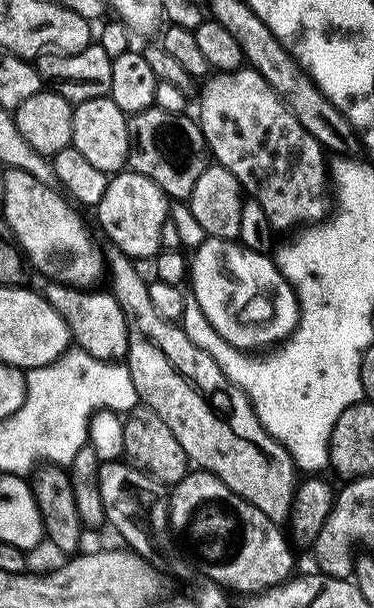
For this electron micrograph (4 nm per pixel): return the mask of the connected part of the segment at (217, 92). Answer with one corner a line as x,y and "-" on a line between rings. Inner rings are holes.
250,67
234,69
228,73
216,72
208,76
202,85
197,120
203,128
210,156
234,174
244,190
257,203
261,203
265,215
269,215
269,223
273,223
276,230
283,231
301,221
313,223
322,218
323,185
325,189
329,177
325,157
323,161
324,146
313,135
309,135
309,131
305,131
305,127
297,123
297,119
293,119
289,107
285,107
273,87
269,87
269,83
261,79
258,71

